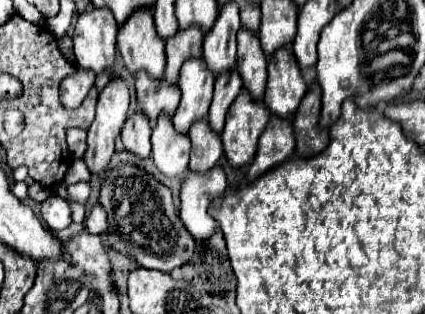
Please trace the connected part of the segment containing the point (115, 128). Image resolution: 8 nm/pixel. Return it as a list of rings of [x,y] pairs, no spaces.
[[[120,77],[118,81],[108,81],[100,91],[96,119],[88,129],[88,151],[84,157],[92,173],[102,173],[108,167],[114,155],[114,139],[120,135],[126,121],[128,103],[128,87]]]

